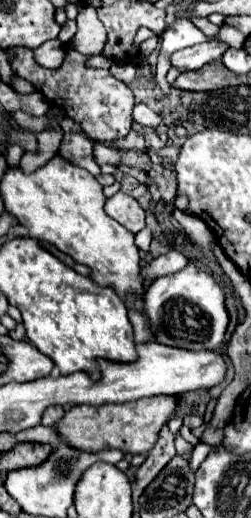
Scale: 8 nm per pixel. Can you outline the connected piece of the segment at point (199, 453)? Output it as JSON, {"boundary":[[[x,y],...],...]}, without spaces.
{"boundary":[[[200,444],[198,448],[194,448],[194,454],[192,454],[192,458],[190,458],[190,468],[192,470],[198,470],[198,466],[200,466],[200,462],[208,456],[208,452],[212,450],[212,446],[206,446],[206,444]]]}

